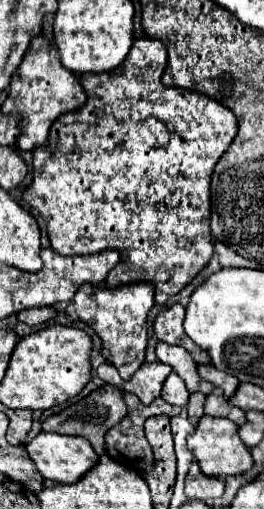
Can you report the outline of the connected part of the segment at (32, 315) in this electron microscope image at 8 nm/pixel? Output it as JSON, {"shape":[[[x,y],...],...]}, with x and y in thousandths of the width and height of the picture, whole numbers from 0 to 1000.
{"shape":[[[163,603],[163,607],[95,607],[80,615],[64,615],[64,627],[102,635],[102,639],[155,639],[178,635],[193,623],[208,623],[208,607],[201,603]]]}

